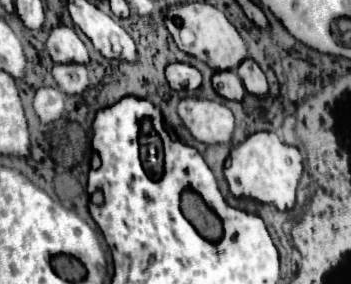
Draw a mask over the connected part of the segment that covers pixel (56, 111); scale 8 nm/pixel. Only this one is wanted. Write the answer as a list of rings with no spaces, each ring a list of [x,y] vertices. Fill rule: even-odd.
[[[39,88],[33,100],[41,124],[51,124],[65,114],[65,94],[57,88]]]

